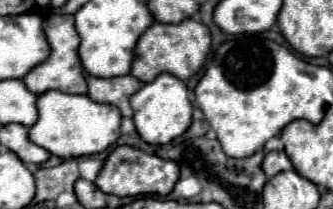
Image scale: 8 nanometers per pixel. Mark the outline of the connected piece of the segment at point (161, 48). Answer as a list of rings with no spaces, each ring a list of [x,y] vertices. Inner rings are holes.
[[[185,19],[177,25],[165,25],[165,23],[153,23],[137,41],[135,45],[135,59],[131,65],[131,75],[137,77],[141,83],[149,83],[159,73],[171,73],[179,79],[189,79],[195,75],[211,49],[211,33],[209,29],[195,19]]]

